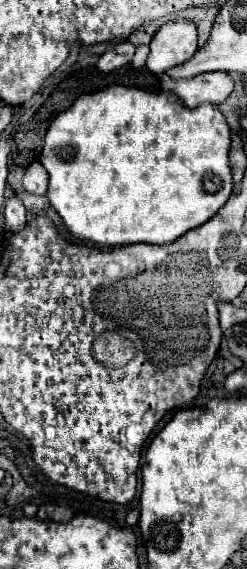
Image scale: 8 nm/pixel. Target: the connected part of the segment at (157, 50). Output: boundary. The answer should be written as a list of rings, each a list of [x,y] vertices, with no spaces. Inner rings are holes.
[[[183,18],[181,20],[171,20],[157,30],[149,48],[151,48],[151,52],[149,52],[149,58],[147,58],[147,68],[153,74],[163,74],[169,68],[187,62],[197,52],[197,26],[191,20],[183,20]]]

